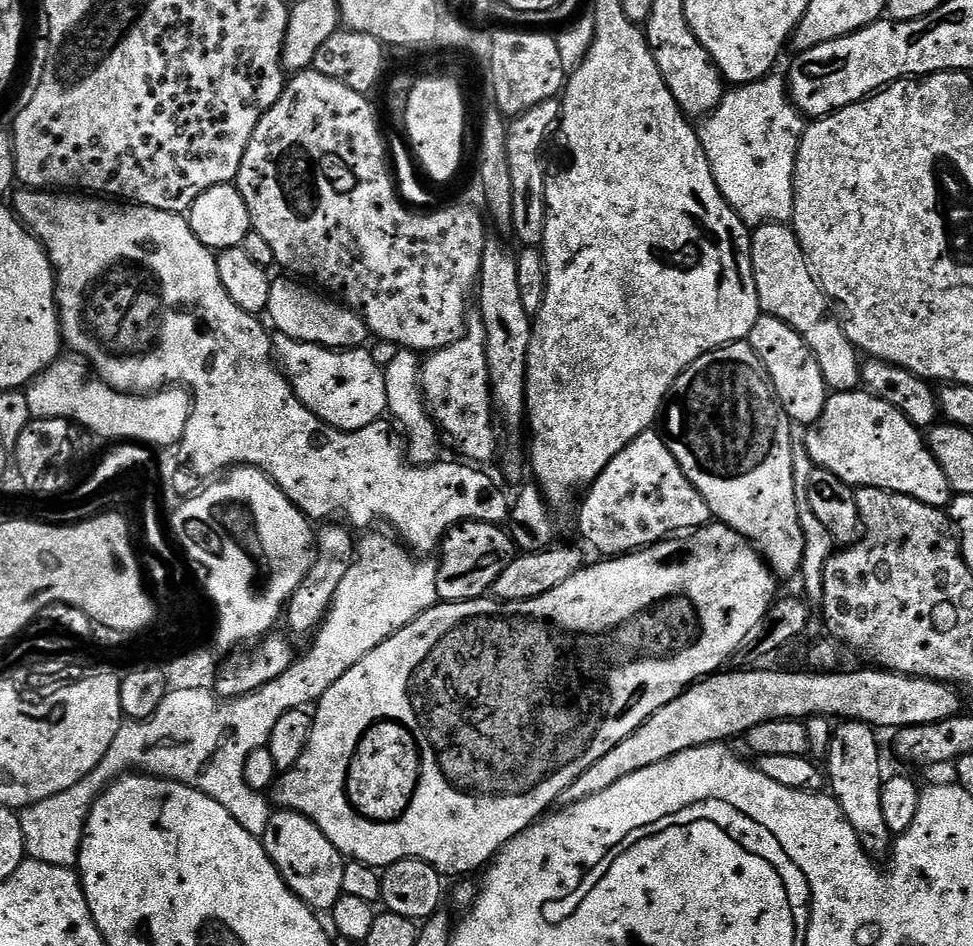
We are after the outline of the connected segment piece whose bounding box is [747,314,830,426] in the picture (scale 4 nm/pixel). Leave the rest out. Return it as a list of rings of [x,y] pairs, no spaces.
[[[763,314],[758,318],[758,322],[754,322],[747,343],[752,345],[754,354],[758,354],[762,366],[767,370],[772,380],[772,389],[776,391],[776,398],[788,419],[801,426],[814,423],[822,414],[830,390],[822,378],[822,370],[810,346],[806,346],[806,342],[789,324],[776,316]]]

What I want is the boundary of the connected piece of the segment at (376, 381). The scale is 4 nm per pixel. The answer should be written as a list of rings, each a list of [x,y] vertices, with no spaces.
[[[281,335],[274,340],[275,359],[296,397],[319,420],[342,432],[362,430],[376,424],[379,416],[388,412],[386,378],[381,361],[376,361],[366,349],[364,346],[343,350],[323,348]]]

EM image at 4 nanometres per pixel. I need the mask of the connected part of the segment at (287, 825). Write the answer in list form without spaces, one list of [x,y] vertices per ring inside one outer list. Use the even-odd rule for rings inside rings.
[[[276,810],[270,818],[270,826],[266,826],[262,843],[289,890],[317,913],[331,913],[334,902],[338,902],[344,891],[342,874],[346,860],[330,842],[330,838],[326,838],[326,834],[322,834],[322,830],[318,830],[310,818],[297,812]]]

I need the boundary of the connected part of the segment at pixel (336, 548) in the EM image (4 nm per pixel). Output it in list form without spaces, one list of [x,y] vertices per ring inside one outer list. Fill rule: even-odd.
[[[328,522],[321,527],[325,527],[321,532],[319,529],[314,540],[314,555],[308,576],[302,578],[298,590],[294,590],[294,594],[288,599],[286,624],[288,620],[289,630],[287,629],[287,631],[293,637],[304,636],[307,632],[308,635],[315,633],[316,629],[324,623],[328,609],[332,607],[334,594],[338,590],[338,582],[342,582],[342,578],[352,561],[354,536],[351,536],[351,534],[353,535],[353,533],[343,523],[340,523],[341,525],[336,523],[340,522]]]

